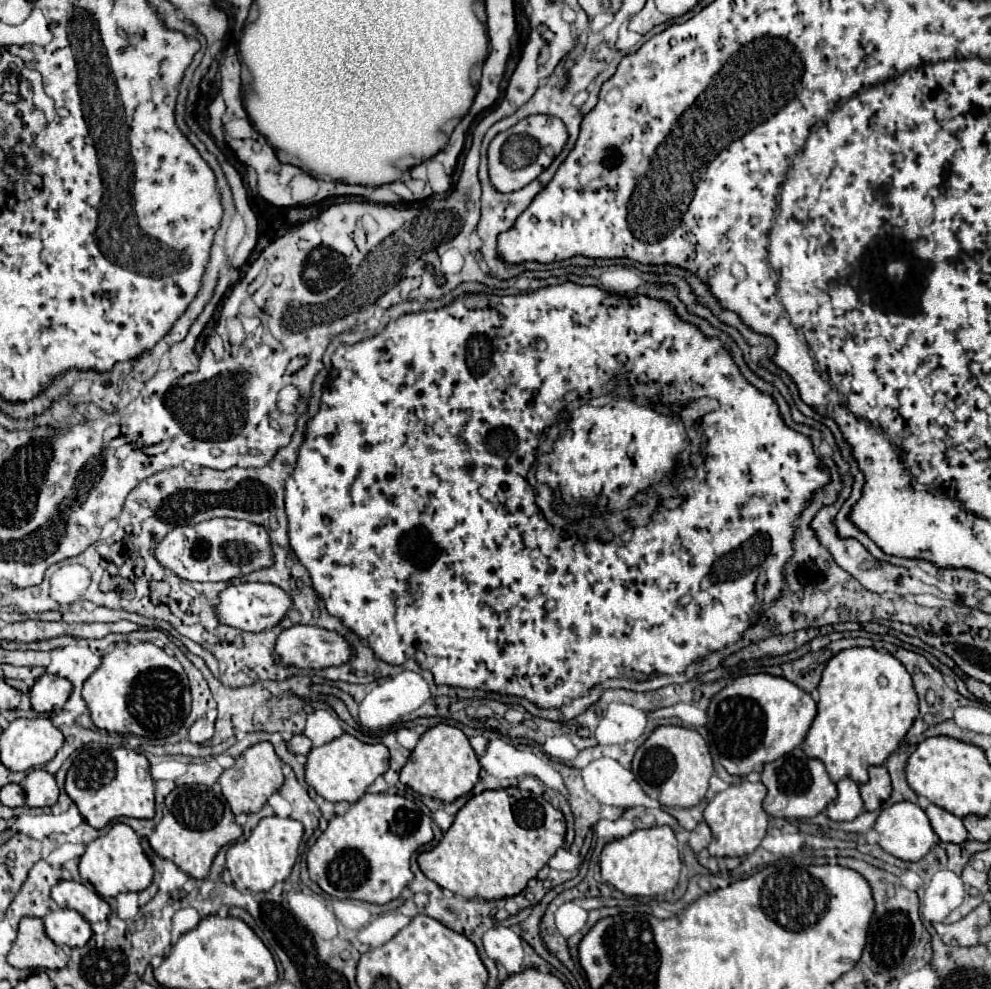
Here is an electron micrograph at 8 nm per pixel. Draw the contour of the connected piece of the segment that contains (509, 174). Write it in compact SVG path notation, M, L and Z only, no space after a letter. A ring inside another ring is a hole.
M531 115L513 125L511 129L499 133L487 151L489 157L489 177L495 189L501 193L511 193L517 189L523 189L531 181L535 181L551 163L553 159L563 151L563 145L567 143L567 127L559 117L553 115Z

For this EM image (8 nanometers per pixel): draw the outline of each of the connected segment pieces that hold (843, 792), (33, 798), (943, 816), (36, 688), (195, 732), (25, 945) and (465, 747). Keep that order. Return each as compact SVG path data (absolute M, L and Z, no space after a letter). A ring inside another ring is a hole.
M849 777L837 783L839 797L827 805L825 813L833 821L853 821L863 813L863 801L859 797L859 785Z
M35 769L21 783L29 807L53 807L59 799L59 787L55 777L43 769Z
M929 805L927 817L929 817L931 827L935 829L935 833L939 835L941 841L955 843L955 845L967 841L967 829L959 817L947 813L945 809L941 809L937 805Z
M45 673L37 679L37 683L33 685L33 689L29 693L31 695L31 707L37 713L57 711L69 699L71 689L73 689L73 685L67 679Z
M205 717L197 719L197 721L193 723L193 727L189 729L189 741L191 741L191 743L203 745L203 743L207 743L211 737L213 737L213 723L207 721Z
M25 917L19 923L17 939L7 955L9 965L17 969L63 969L67 961L67 953L45 935L41 919Z
M441 723L421 735L417 747L411 751L407 765L401 769L401 783L409 785L415 793L451 803L475 787L479 779L479 769L481 767L477 755L471 749L465 733L457 727Z

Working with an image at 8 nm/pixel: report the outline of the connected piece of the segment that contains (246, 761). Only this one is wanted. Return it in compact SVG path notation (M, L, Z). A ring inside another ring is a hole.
M259 743L253 745L249 749L245 749L237 759L235 765L231 769L227 769L221 777L219 777L219 785L221 791L231 807L231 811L235 815L241 813L257 813L261 811L261 807L267 803L267 799L281 789L283 785L283 773L281 773L283 763L279 761L279 757L273 751L271 743Z

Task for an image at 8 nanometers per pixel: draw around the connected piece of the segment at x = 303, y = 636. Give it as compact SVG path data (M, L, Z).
M293 625L289 629L283 629L275 641L273 651L277 663L281 663L283 667L293 665L297 669L325 669L333 665L343 665L351 659L351 647L341 635L311 625Z

